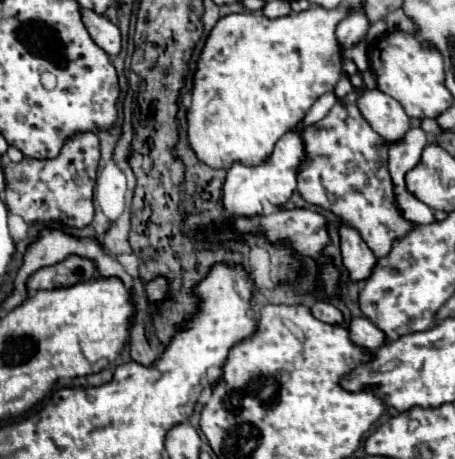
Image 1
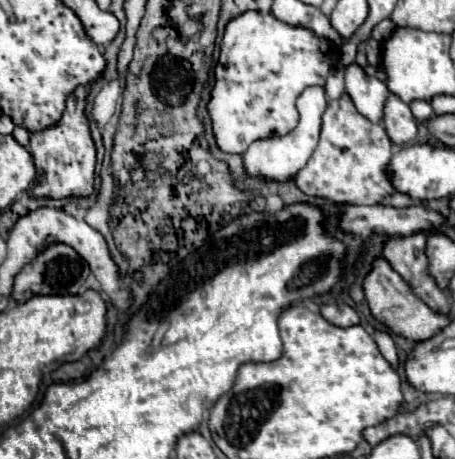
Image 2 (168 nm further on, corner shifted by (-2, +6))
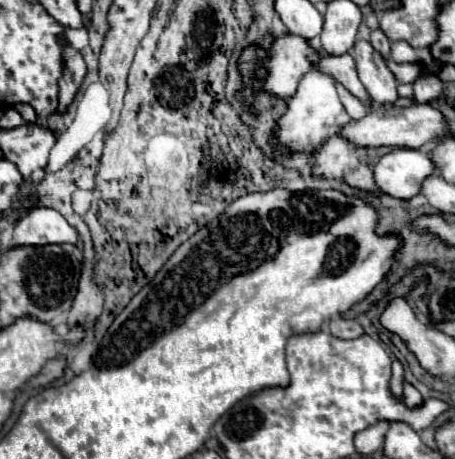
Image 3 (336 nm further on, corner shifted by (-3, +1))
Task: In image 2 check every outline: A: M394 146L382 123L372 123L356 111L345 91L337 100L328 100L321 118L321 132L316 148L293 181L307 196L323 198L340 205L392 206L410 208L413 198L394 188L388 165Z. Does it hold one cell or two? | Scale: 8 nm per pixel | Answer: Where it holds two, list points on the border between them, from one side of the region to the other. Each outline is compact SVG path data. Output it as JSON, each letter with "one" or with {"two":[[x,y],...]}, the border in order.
{"A":"one"}

